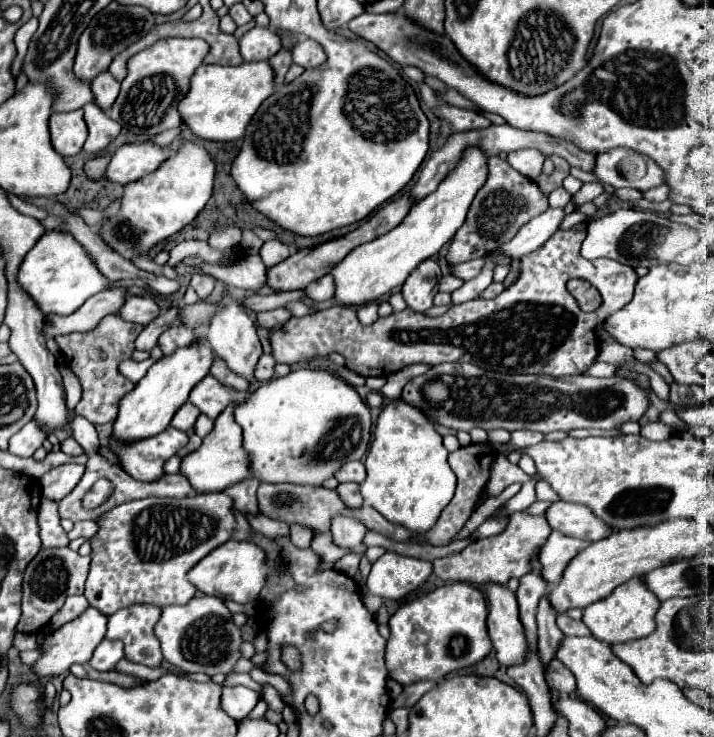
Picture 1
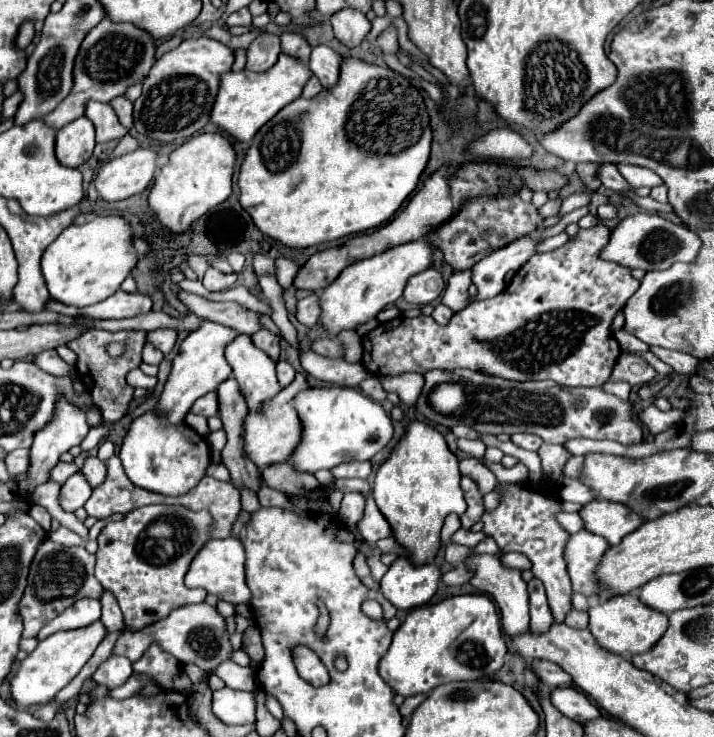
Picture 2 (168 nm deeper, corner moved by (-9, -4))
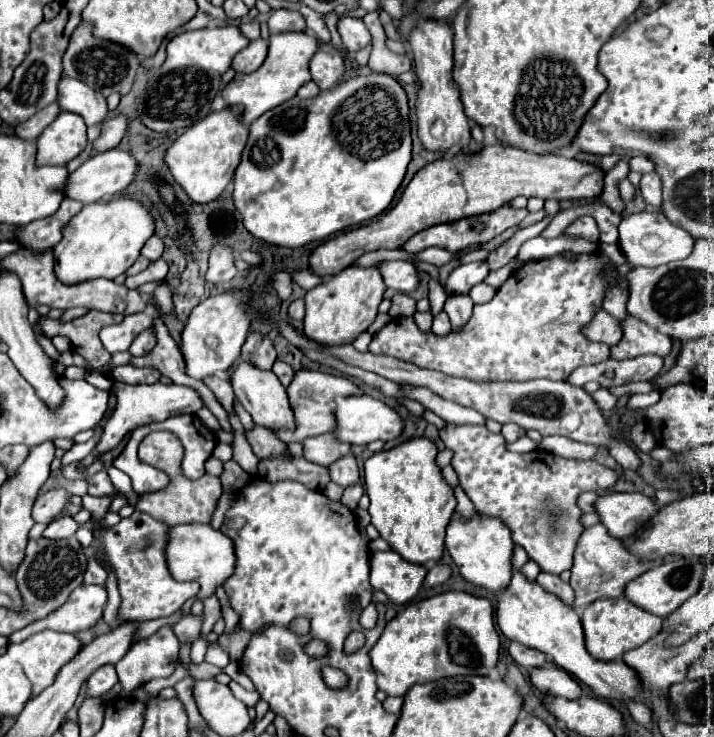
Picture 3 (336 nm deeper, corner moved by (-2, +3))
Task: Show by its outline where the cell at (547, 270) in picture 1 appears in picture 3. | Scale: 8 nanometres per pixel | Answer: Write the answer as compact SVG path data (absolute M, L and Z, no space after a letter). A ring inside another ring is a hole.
M589 252L589 254L573 254L573 256L563 256L563 254L557 254L557 256L549 256L549 258L543 258L543 260L531 260L531 262L525 262L523 266L519 266L503 284L501 288L497 290L497 294L493 296L493 300L489 300L487 304L475 304L473 306L473 314L471 318L467 320L467 324L461 328L461 330L451 330L449 334L445 336L437 336L433 332L421 332L417 322L413 320L413 316L401 316L401 318L393 318L389 324L385 324L371 340L369 344L369 352L371 354L387 354L387 356L395 356L399 360L405 360L405 362L413 362L417 364L419 368L429 368L429 370L439 370L447 376L463 376L463 378L471 378L471 380L531 380L531 378L549 378L549 380L567 380L567 376L579 368L579 366L589 366L589 364L599 364L603 360L607 360L611 356L611 348L603 342L593 342L589 340L581 330L583 326L587 326L595 312L601 308L603 300L605 300L605 294L607 294L607 288L609 288L609 282L605 278L605 272L607 268L611 266L611 260L601 252Z

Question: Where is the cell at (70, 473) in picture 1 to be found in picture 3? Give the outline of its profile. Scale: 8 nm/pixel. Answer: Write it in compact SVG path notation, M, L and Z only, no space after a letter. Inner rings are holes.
M55 488L45 492L41 498L35 500L33 504L33 520L49 524L53 516L57 516L69 502L71 494L65 488Z

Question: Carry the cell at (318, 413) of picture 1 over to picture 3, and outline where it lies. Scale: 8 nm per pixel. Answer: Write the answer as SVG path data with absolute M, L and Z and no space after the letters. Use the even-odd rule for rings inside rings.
M367 394L361 396L339 396L333 400L333 414L335 414L335 422L337 428L333 430L335 440L337 442L347 442L351 446L367 446L373 440L393 440L401 434L403 430L403 422L399 418L399 414L389 408L385 402L371 398Z

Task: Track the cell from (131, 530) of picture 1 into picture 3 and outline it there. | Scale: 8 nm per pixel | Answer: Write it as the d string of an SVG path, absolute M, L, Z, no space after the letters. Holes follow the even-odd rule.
M133 512L111 528L103 528L93 534L93 542L85 548L85 554L97 560L103 568L111 568L117 576L117 588L121 604L117 610L119 620L143 622L153 618L167 618L175 614L187 600L197 598L199 584L177 582L169 574L165 548L169 542L169 526L145 512Z

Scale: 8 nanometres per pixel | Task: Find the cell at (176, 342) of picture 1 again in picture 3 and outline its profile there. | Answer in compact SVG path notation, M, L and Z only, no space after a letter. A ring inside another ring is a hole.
M139 312L139 314L125 316L125 320L121 324L103 328L99 338L101 338L105 350L109 354L115 354L115 352L129 350L131 342L145 330L155 330L155 318L147 312Z

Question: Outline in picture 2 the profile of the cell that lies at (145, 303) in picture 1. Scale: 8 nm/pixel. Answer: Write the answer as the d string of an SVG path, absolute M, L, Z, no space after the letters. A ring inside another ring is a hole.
M116 291L108 299L90 307L66 307L64 303L58 303L56 299L48 299L46 309L66 313L66 315L86 315L96 319L124 319L124 317L136 317L136 315L152 311L152 299L140 293Z

